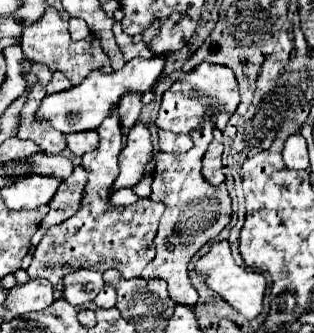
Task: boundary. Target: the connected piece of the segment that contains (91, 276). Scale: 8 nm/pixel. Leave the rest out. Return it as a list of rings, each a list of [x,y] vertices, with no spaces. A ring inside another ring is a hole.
[[[78,268],[70,274],[66,274],[62,278],[62,282],[64,282],[64,288],[60,292],[60,298],[64,298],[66,302],[70,302],[74,306],[82,306],[82,304],[94,300],[104,284],[100,272],[86,270],[86,268]]]

